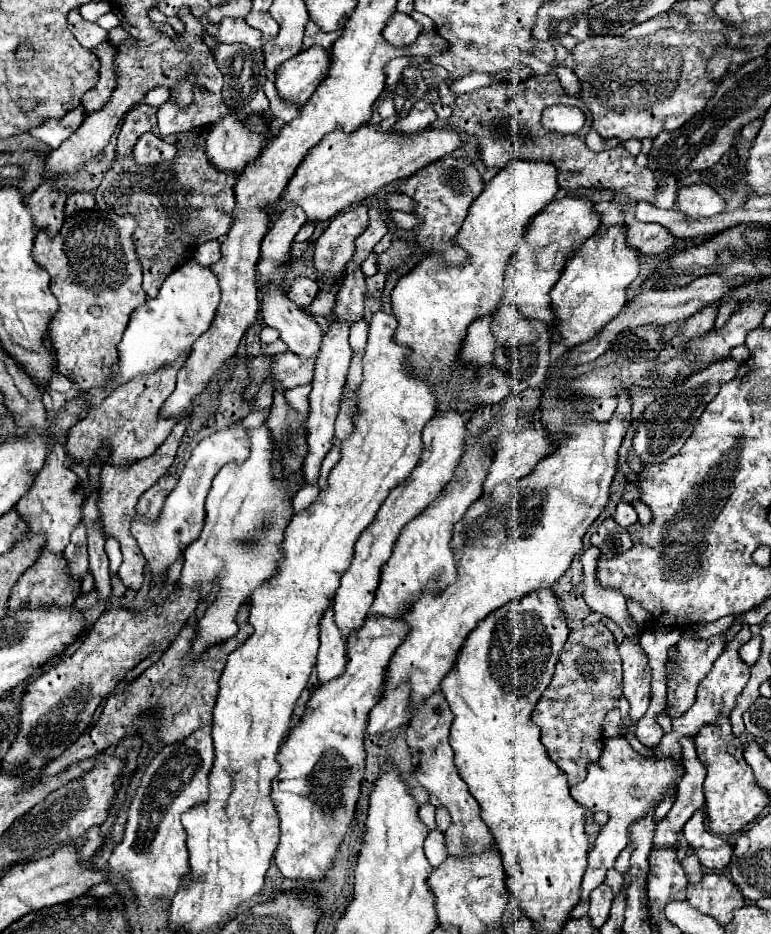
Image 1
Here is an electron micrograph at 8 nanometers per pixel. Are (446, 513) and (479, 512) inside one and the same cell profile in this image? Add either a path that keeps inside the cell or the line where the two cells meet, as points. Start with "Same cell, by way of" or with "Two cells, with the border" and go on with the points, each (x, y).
Two cells, with the border (457, 568), (453, 551), (450, 547), (455, 524), (460, 519), (463, 519), (472, 503), (475, 503), (484, 493)

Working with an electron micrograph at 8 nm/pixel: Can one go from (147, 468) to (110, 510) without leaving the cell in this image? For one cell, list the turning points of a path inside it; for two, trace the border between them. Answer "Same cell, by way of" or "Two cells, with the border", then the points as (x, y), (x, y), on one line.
Same cell, by way of (143, 486), (113, 510)

